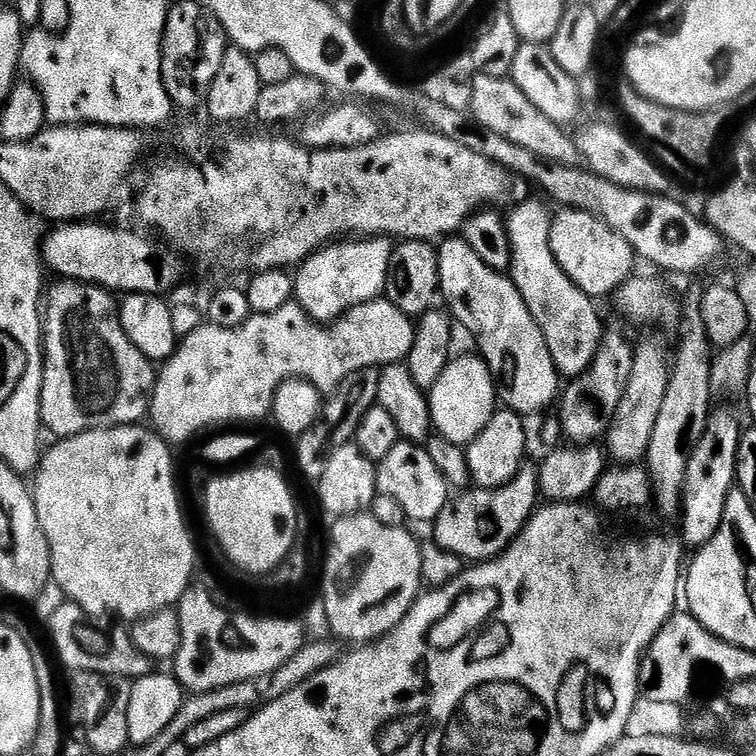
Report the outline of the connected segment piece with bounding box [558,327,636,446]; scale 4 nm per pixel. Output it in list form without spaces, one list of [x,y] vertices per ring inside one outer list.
[[[609,327],[600,339],[598,354],[588,369],[567,381],[558,400],[558,419],[563,439],[572,446],[592,446],[603,441],[614,414],[618,414],[618,402],[626,394],[626,382],[630,382],[630,370],[634,366],[634,344],[631,344],[616,328]]]

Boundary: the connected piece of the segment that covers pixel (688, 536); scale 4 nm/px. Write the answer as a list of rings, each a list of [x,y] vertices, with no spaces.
[[[718,408],[709,415],[706,430],[702,438],[698,438],[698,446],[694,446],[686,466],[684,494],[680,498],[678,536],[688,550],[706,546],[706,542],[718,534],[718,526],[722,526],[722,510],[726,510],[726,498],[734,491],[736,484],[736,459],[742,425],[730,409]]]

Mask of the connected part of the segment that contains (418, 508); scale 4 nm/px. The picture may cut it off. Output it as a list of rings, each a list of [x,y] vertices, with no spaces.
[[[402,442],[376,464],[376,491],[386,498],[394,498],[402,510],[406,510],[409,521],[428,520],[435,522],[438,514],[447,506],[450,487],[424,446]]]

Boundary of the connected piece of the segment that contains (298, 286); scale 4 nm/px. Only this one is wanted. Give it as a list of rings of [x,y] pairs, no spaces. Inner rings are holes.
[[[352,238],[321,248],[295,269],[295,303],[311,320],[328,326],[354,305],[377,299],[384,291],[393,247],[388,238]]]

